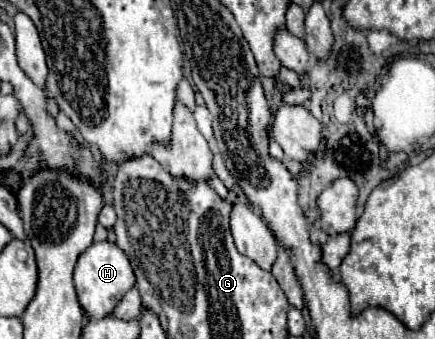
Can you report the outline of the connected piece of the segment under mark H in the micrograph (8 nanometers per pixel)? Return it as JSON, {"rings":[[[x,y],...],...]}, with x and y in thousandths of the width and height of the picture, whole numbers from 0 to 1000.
{"rings":[[[248,708],[216,714],[211,726],[202,726],[184,749],[175,773],[175,796],[170,796],[170,838],[175,838],[179,885],[207,938],[248,932],[257,909],[276,891],[276,879],[308,844],[308,826],[313,820],[308,820],[294,755],[285,749],[285,737],[276,737],[267,720]]]}

